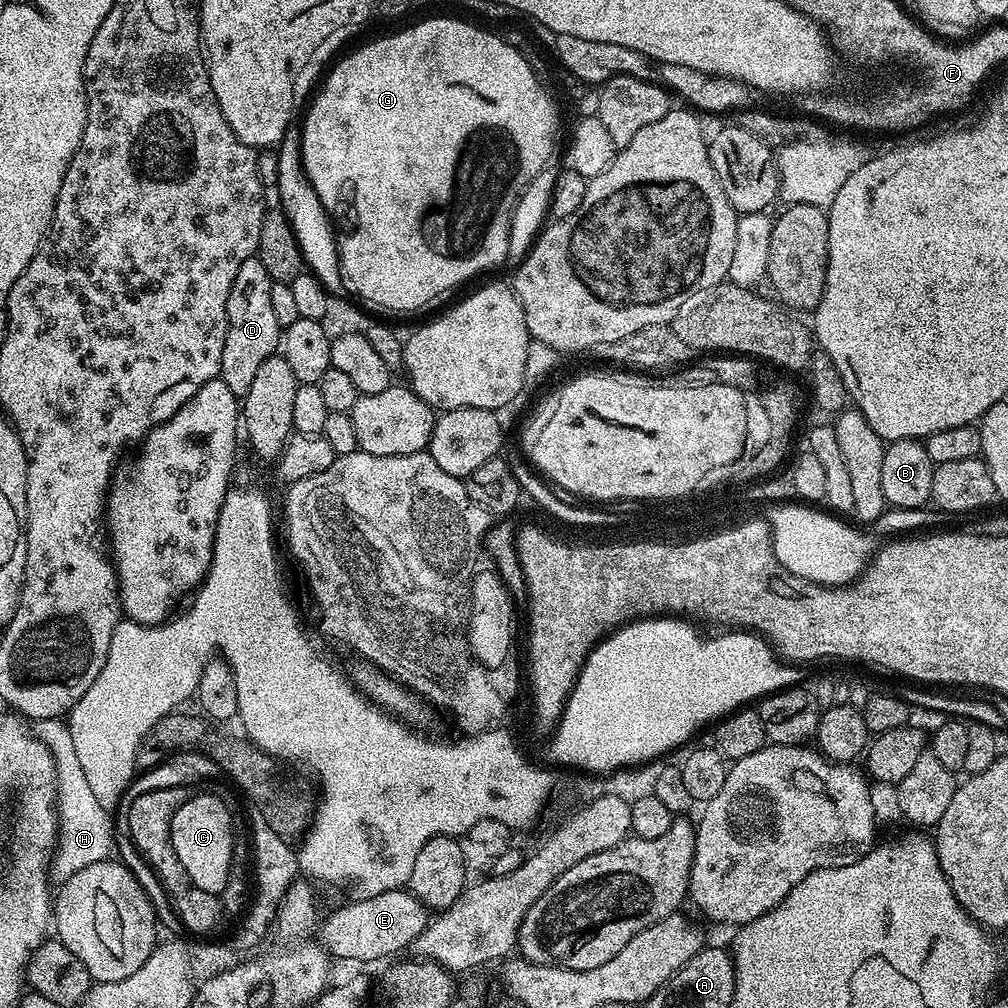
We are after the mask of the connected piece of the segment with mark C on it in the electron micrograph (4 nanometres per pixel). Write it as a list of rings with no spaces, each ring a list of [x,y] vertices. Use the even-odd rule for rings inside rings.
[[[198,794],[190,798],[174,814],[172,819],[172,845],[182,870],[198,890],[220,893],[226,886],[226,878],[232,873],[232,815],[233,809],[227,808],[215,794]]]

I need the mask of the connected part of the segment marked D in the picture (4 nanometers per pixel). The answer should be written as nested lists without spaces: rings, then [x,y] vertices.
[[[253,258],[242,262],[234,278],[234,286],[230,286],[226,346],[222,350],[219,379],[224,380],[226,386],[230,386],[237,398],[242,398],[248,393],[250,382],[254,382],[254,374],[258,374],[262,362],[277,355],[282,344],[282,329],[278,318],[274,318],[274,310],[270,303],[273,283],[270,274],[266,274],[266,266],[262,266],[258,258]]]

